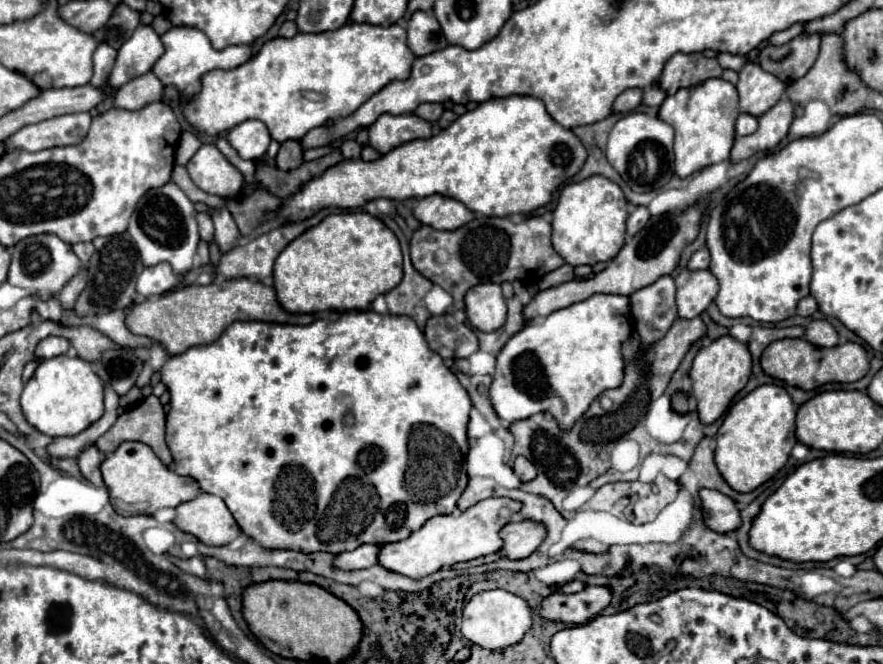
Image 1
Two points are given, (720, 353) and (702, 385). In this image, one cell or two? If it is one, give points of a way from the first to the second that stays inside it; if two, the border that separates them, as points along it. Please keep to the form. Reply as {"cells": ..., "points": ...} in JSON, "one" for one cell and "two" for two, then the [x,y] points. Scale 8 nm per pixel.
{"cells":"one","points":[[713,374]]}

